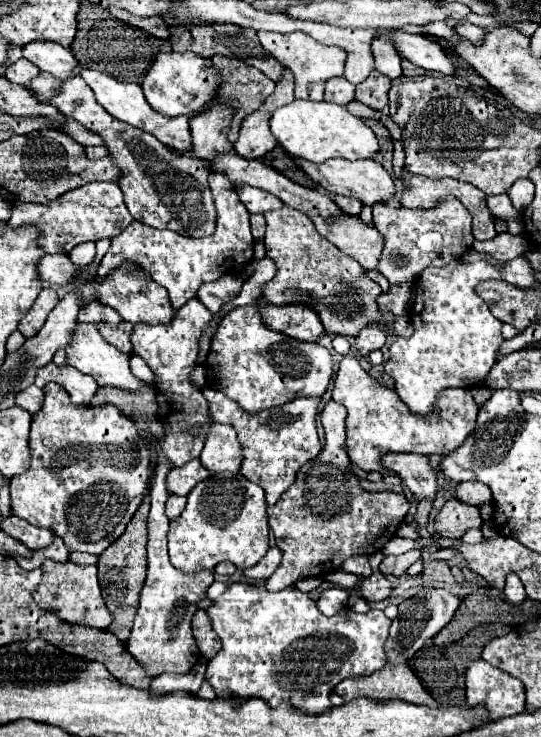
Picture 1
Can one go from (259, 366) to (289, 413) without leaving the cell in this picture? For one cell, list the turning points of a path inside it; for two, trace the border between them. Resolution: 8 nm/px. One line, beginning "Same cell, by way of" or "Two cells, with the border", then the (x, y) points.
Two cells, with the border (238, 407), (244, 410), (245, 413), (259, 414), (262, 410), (283, 406), (288, 402), (292, 402), (292, 400), (296, 400), (296, 398), (322, 396)

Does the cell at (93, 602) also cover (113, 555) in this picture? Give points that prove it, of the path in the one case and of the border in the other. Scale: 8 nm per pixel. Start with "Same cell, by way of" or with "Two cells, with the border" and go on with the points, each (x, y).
Two cells, with the border (97, 565), (97, 575), (104, 602), (114, 617), (114, 621), (111, 623), (111, 626), (108, 626), (108, 629)

